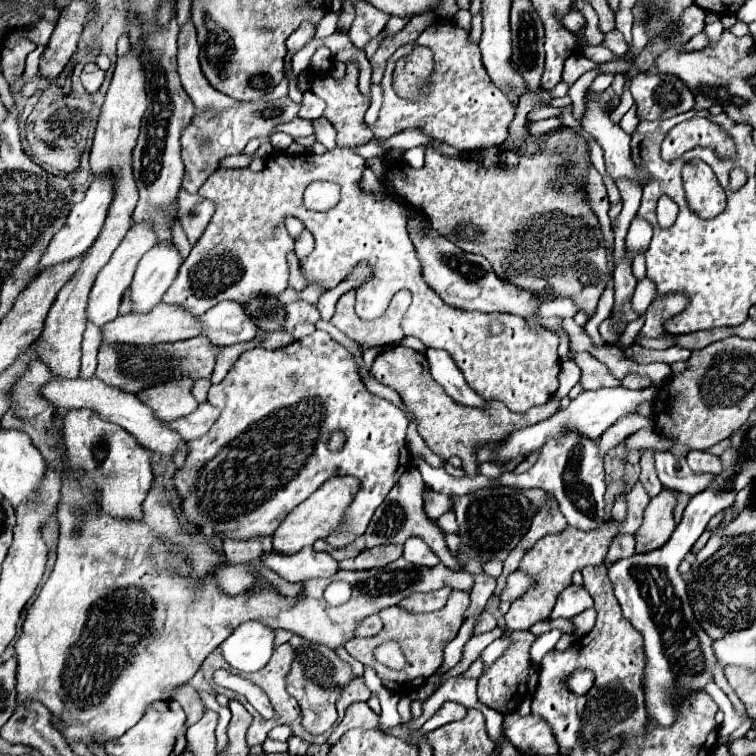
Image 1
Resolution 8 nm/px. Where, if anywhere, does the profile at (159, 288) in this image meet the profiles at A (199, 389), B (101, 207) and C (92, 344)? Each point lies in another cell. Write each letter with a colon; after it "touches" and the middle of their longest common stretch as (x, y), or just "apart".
A: apart
B: apart
C: apart

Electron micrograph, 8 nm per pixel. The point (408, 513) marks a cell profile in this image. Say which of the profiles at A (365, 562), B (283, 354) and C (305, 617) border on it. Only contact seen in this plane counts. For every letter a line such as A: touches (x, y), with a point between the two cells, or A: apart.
A: touches (384, 544)
B: touches (384, 500)
C: touches (448, 566)

